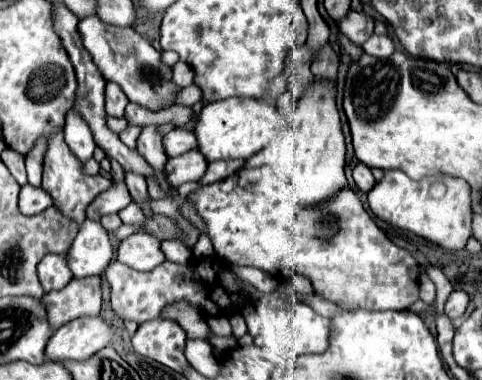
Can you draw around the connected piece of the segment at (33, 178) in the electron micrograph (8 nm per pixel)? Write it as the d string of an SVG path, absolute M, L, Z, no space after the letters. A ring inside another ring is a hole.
M40 137L32 151L26 155L26 171L28 171L28 181L34 187L40 187L42 181L42 161L44 161L44 153L48 147L48 137Z

